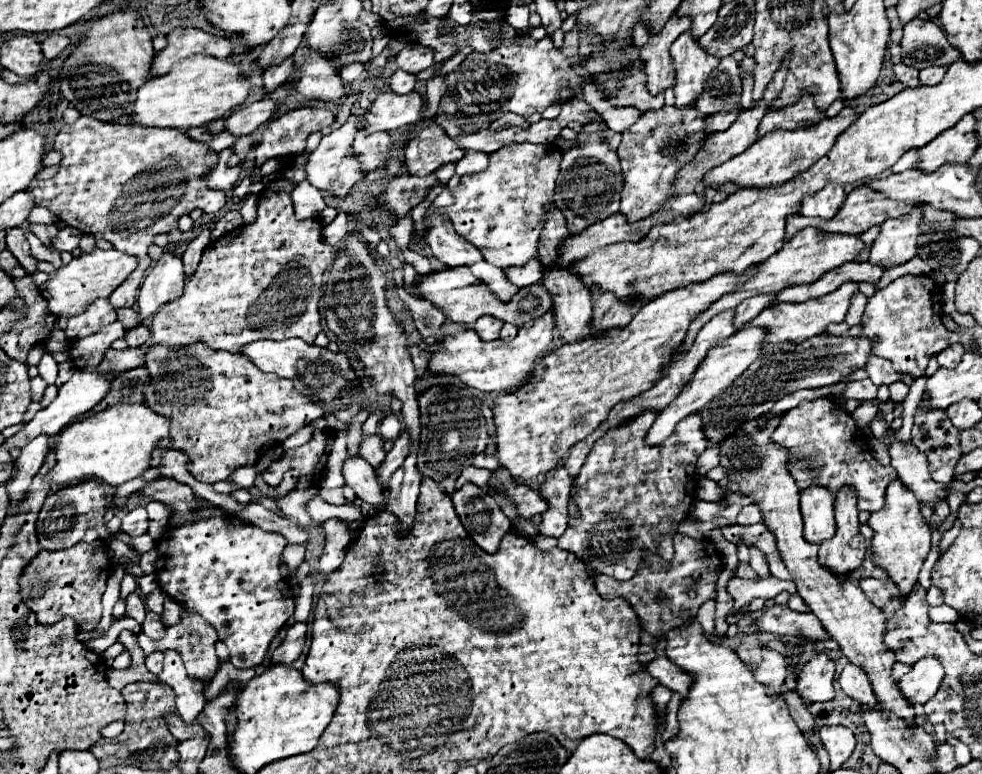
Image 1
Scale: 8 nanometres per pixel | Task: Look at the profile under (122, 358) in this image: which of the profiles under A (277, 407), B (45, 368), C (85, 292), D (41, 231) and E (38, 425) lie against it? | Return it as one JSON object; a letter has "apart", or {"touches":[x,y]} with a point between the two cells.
{"A":{"touches":[145,354]},"B":"apart","C":"apart","D":"apart","E":{"touches":[106,371]}}

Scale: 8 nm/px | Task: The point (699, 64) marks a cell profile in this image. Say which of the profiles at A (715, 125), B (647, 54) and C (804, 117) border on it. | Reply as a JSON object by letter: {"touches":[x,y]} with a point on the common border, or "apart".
{"A":"apart","B":{"touches":[671,55]},"C":"apart"}

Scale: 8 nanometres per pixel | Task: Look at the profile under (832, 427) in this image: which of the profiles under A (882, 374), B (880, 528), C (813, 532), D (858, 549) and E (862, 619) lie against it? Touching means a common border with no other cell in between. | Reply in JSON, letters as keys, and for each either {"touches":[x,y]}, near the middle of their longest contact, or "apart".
{"A":"apart","B":{"touches":[884,496]},"C":{"touches":[821,486]},"D":{"touches":[854,493]},"E":{"touches":[786,458]}}

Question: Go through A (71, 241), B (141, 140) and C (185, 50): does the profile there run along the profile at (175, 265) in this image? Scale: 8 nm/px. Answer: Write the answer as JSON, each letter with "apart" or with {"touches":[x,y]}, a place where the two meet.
{"A":"apart","B":{"touches":[140,286]},"C":"apart"}

